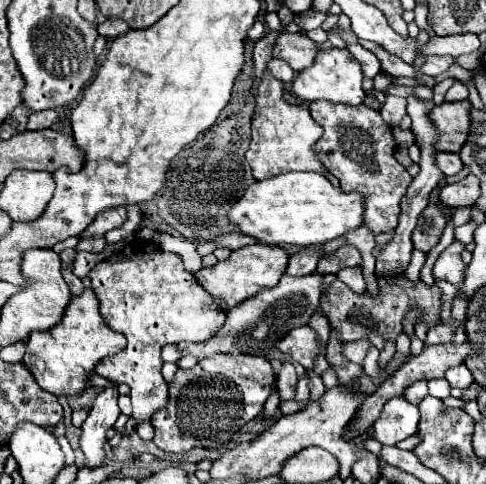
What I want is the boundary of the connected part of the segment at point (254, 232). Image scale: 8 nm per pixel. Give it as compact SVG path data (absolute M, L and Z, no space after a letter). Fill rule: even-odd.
M282 173L254 181L232 205L228 219L244 235L268 245L326 243L362 225L362 197L344 193L318 173Z

